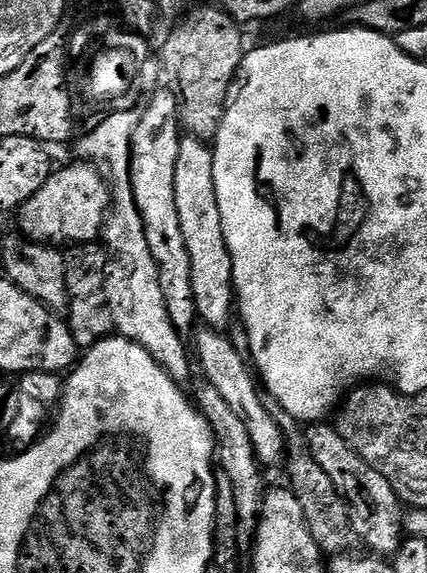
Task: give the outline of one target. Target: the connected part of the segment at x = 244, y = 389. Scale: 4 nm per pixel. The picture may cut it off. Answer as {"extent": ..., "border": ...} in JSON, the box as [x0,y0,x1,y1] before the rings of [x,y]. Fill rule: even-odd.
{"extent":[192,328,283,468],"border":[[[209,328],[200,330],[193,335],[195,338],[194,342],[192,338],[192,350],[196,355],[197,365],[198,362],[202,365],[201,377],[210,382],[212,388],[216,388],[216,392],[220,392],[220,396],[224,398],[228,408],[232,408],[232,412],[236,412],[236,416],[240,416],[240,420],[244,420],[244,428],[248,428],[248,436],[252,438],[252,448],[259,463],[266,468],[276,465],[278,457],[280,457],[279,462],[283,457],[282,434],[277,424],[274,423],[273,416],[266,411],[258,396],[259,387],[256,385],[255,375],[248,365],[247,359],[238,355],[236,348],[225,333]],[[254,382],[256,387],[254,387]]]}

